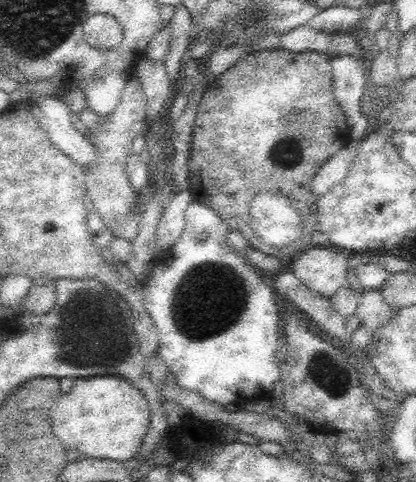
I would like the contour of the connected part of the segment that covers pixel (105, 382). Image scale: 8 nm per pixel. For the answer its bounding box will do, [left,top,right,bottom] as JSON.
[51,376,150,463]

